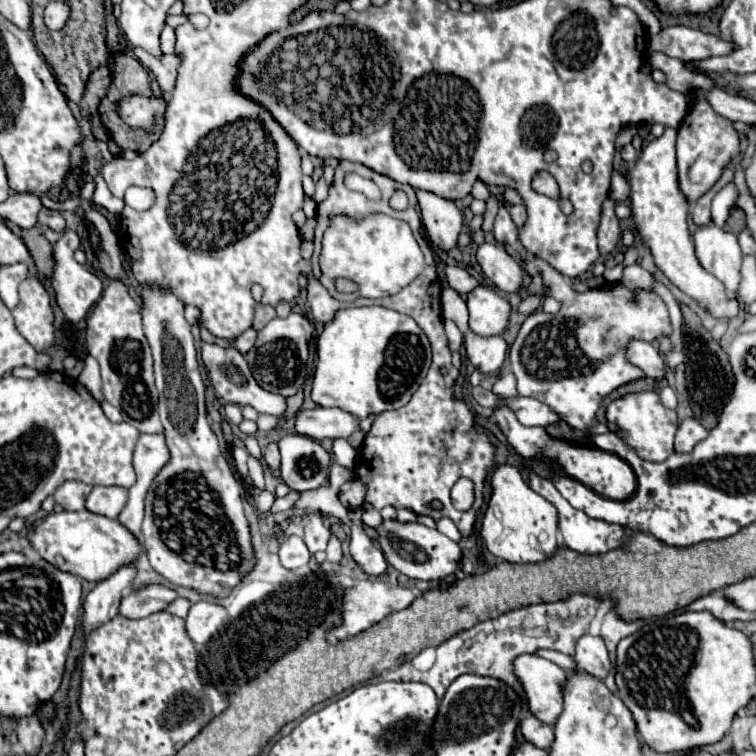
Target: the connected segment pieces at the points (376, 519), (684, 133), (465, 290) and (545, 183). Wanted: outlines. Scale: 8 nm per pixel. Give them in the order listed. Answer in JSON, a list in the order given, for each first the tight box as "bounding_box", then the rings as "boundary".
[{"bounding_box":[361,502,383,526],"boundary":[[[365,502],[361,508],[363,508],[363,522],[365,522],[367,526],[377,526],[377,524],[383,520],[381,514],[379,514],[369,502]]]},{"bounding_box":[677,98,739,206],"boundary":[[[699,98],[695,106],[689,110],[687,118],[681,122],[677,130],[677,170],[679,170],[679,190],[687,198],[687,202],[693,206],[721,176],[723,168],[731,162],[731,158],[739,152],[739,134],[733,128],[731,120],[719,118]]]},{"bounding_box":[445,264,479,296],"boundary":[[[457,264],[445,268],[445,278],[447,278],[449,286],[451,286],[453,290],[457,290],[461,296],[469,294],[469,292],[479,284],[465,268],[461,268],[461,266],[457,266]]]},{"bounding_box":[533,172,559,196],"boundary":[[[541,172],[541,174],[535,176],[535,180],[533,180],[533,188],[535,188],[537,192],[547,194],[547,196],[555,196],[555,194],[559,192],[559,190],[557,190],[557,182],[555,182],[547,172]]]}]

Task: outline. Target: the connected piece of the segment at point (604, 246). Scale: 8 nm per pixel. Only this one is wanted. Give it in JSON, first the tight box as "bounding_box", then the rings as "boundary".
{"bounding_box":[597,198,621,256],"boundary":[[[607,198],[601,208],[601,220],[597,226],[597,244],[601,256],[611,254],[621,240],[621,228],[619,228],[619,218],[615,216],[615,202]]]}

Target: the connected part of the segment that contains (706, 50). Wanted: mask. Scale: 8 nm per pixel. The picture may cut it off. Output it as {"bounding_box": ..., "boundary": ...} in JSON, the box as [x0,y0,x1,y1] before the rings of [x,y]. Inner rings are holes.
{"bounding_box":[647,26,733,62],"boundary":[[[671,26],[649,38],[647,54],[651,56],[655,52],[663,52],[683,62],[695,62],[707,56],[729,54],[731,48],[733,46],[729,42],[723,42],[719,36],[703,34],[701,30],[693,30],[687,26]]]}

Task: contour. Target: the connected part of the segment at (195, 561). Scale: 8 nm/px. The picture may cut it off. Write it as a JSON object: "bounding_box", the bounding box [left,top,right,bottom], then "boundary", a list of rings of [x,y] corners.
{"bounding_box":[143,288,253,596],"boundary":[[[157,288],[143,290],[143,332],[155,358],[155,382],[159,390],[159,410],[165,442],[171,460],[155,476],[145,498],[143,548],[151,566],[173,586],[195,588],[201,594],[225,596],[239,584],[241,576],[253,568],[253,548],[247,518],[243,516],[243,484],[235,480],[227,460],[223,458],[217,438],[209,428],[205,412],[205,384],[199,374],[197,352],[191,326],[183,316],[183,304],[169,292]]]}

